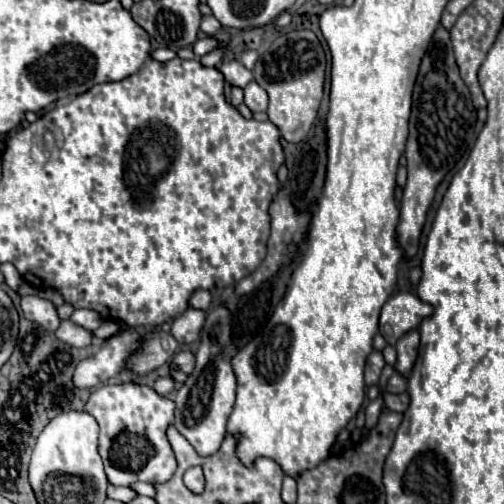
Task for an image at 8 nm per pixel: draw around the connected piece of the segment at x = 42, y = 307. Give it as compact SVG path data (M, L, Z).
M22 296L22 312L28 320L34 320L42 324L46 330L56 330L60 326L60 316L56 306L50 300L44 300L40 296Z

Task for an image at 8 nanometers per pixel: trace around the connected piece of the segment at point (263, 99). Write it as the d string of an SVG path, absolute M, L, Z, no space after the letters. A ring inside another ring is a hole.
M250 82L244 88L244 104L252 110L252 112L264 112L268 108L268 94L262 86L258 86L256 82Z

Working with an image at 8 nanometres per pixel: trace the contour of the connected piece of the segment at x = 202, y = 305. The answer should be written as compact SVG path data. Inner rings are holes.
M202 290L194 292L188 306L194 310L206 310L210 306L210 292L202 292Z

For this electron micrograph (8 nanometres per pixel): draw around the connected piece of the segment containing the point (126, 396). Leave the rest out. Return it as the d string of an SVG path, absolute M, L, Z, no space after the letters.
M132 382L102 386L92 392L86 410L100 424L100 456L110 484L130 486L136 480L150 484L170 480L174 474L174 452L166 438L166 428L174 422L174 408L176 404L170 398Z

